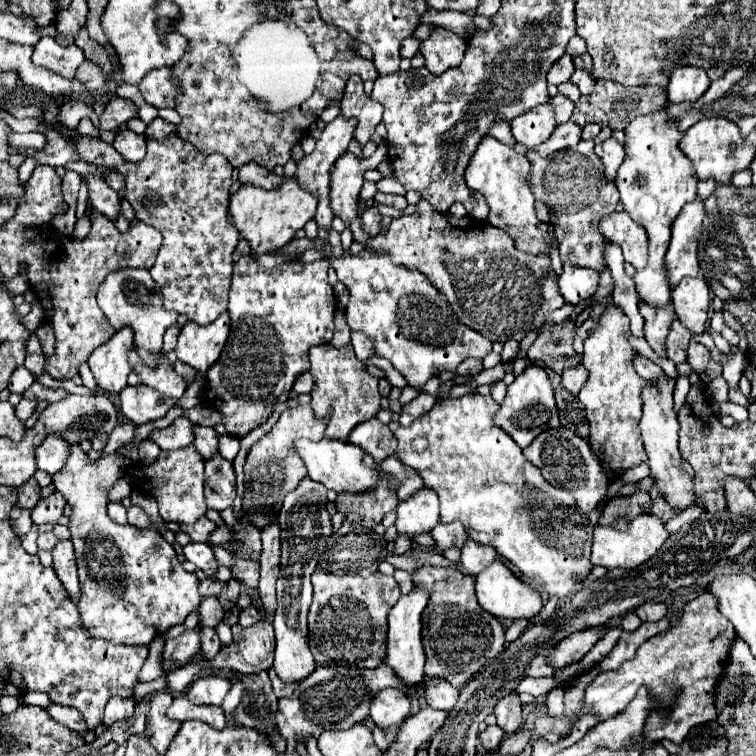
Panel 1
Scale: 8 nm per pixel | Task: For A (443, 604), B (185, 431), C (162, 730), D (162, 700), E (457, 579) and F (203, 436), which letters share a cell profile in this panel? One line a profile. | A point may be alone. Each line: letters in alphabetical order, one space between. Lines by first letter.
A E
B
C D
F

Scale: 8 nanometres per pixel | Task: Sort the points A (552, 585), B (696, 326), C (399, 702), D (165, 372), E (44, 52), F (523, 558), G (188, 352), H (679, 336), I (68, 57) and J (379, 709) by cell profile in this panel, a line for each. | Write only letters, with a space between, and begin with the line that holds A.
A F
B
C J
D
E I
G
H

